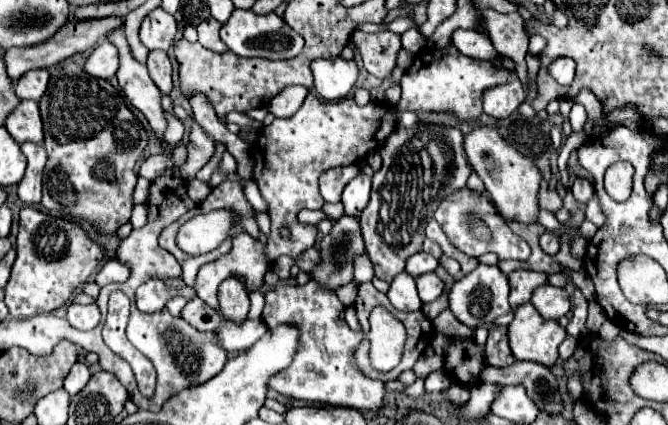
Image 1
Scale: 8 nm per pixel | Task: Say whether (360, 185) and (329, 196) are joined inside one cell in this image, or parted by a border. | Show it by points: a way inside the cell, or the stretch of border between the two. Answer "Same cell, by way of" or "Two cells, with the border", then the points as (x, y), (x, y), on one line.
Two cells, with the border (341, 202), (341, 196), (343, 190), (345, 189), (345, 186), (354, 177), (356, 177), (356, 175), (359, 175), (361, 172)

